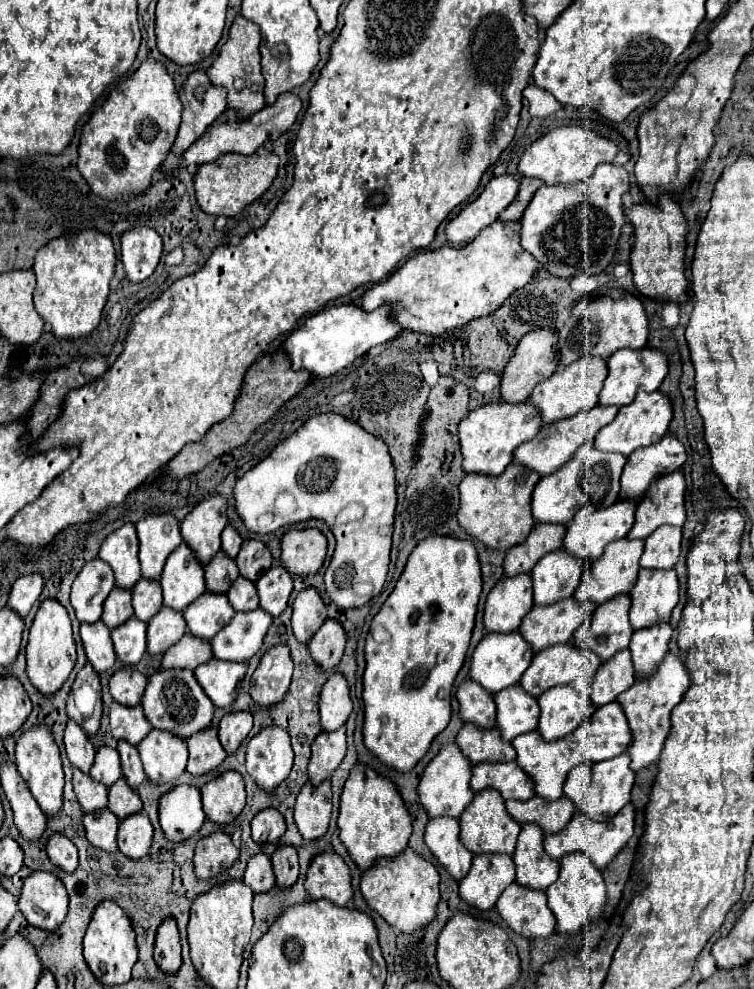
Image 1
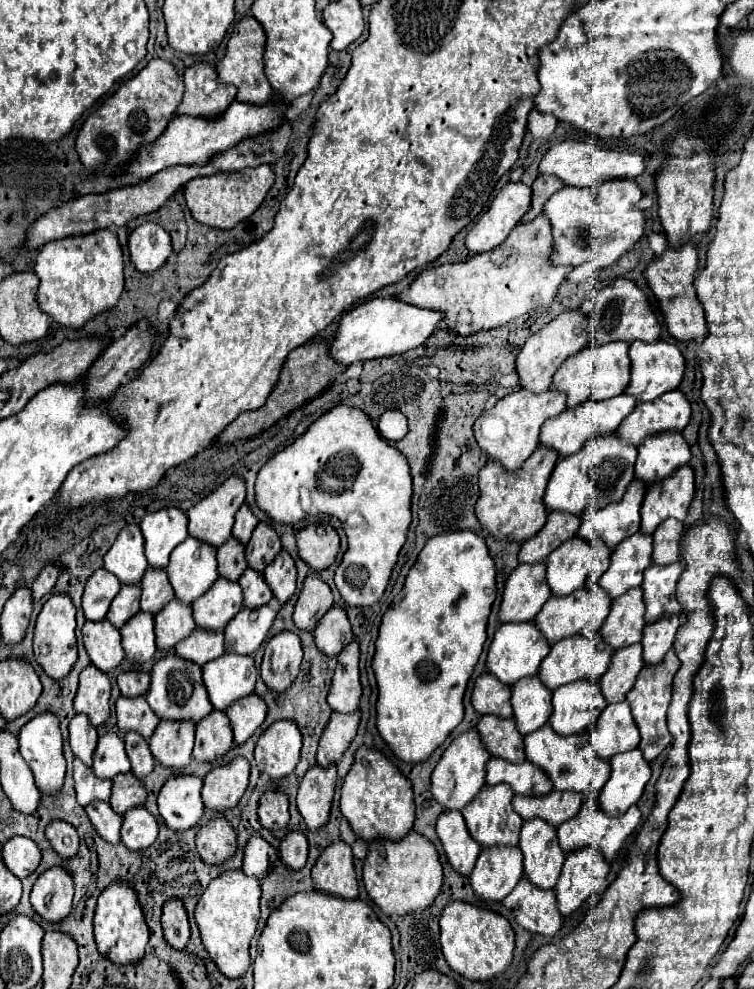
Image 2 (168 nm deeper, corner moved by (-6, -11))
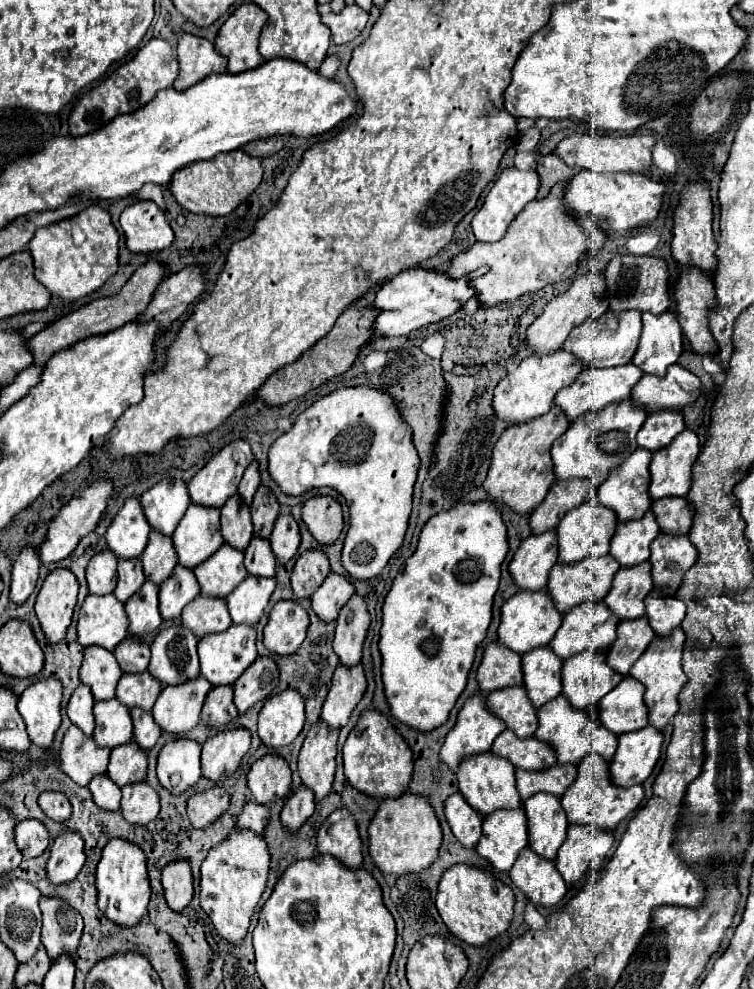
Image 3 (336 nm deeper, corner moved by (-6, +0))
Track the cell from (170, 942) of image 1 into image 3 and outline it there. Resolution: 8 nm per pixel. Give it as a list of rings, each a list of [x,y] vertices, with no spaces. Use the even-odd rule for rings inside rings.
[[[173,860],[161,870],[161,884],[171,910],[181,912],[193,896],[193,876],[187,860]]]

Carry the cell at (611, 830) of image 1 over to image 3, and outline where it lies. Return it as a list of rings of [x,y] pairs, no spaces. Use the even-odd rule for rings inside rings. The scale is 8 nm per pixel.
[[[587,754],[579,764],[577,780],[569,786],[569,790],[561,796],[561,806],[567,812],[569,822],[573,824],[589,824],[601,830],[613,830],[625,816],[629,816],[643,800],[643,786],[617,788],[611,782],[607,762],[599,758],[599,754]]]

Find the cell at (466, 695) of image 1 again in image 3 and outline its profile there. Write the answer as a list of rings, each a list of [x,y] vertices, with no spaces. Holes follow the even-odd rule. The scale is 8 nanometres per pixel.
[[[491,642],[485,648],[483,660],[479,664],[477,682],[483,692],[501,690],[507,686],[519,686],[523,682],[521,656],[499,642]]]

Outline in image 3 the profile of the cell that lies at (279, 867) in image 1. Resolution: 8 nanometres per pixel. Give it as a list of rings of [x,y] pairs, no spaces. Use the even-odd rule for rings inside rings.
[[[301,786],[299,790],[291,792],[285,800],[283,812],[281,812],[281,822],[285,822],[291,830],[297,830],[305,818],[309,818],[315,810],[315,794],[307,786]]]

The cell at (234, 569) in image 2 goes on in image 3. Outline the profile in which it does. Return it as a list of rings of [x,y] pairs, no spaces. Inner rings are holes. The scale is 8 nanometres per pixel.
[[[233,494],[221,508],[221,534],[223,540],[237,550],[245,550],[253,536],[249,506],[239,498],[239,494]]]

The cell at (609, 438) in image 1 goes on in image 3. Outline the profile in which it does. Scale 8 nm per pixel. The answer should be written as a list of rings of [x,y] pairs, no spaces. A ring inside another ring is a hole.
[[[679,364],[669,366],[665,378],[643,374],[637,386],[633,386],[635,402],[643,404],[649,414],[659,410],[681,410],[683,406],[695,402],[699,394],[701,380]]]

